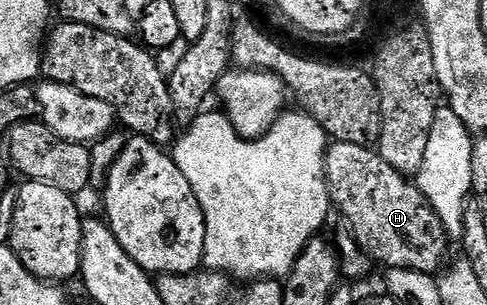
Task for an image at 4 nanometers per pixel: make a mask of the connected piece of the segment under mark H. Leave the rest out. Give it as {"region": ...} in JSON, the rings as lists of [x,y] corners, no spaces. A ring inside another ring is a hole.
{"region":[[[331,141],[326,148],[325,179],[333,209],[346,217],[350,233],[375,263],[434,272],[445,260],[448,237],[440,216],[417,185],[388,164],[377,149]]]}

